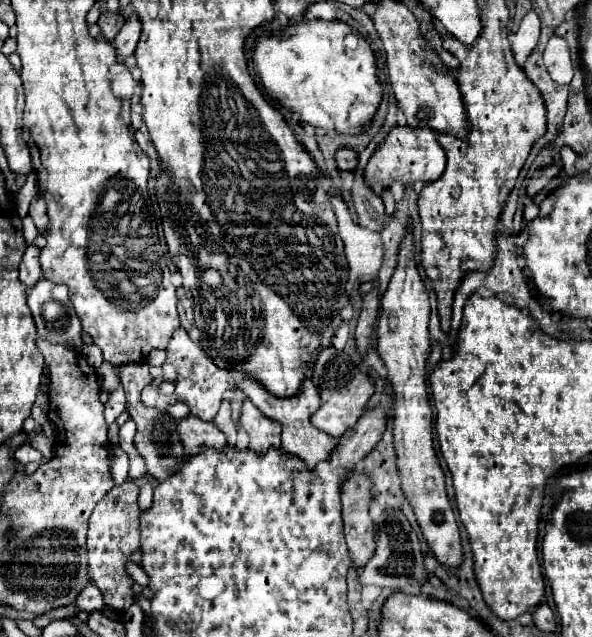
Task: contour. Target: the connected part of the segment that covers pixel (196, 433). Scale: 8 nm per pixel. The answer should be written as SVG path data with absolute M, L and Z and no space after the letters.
M190 415L178 421L178 425L180 425L180 437L184 441L184 449L190 455L198 455L208 447L218 451L224 451L228 447L226 435L214 423L206 423Z

